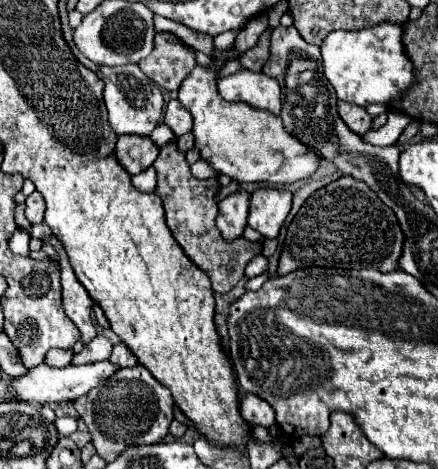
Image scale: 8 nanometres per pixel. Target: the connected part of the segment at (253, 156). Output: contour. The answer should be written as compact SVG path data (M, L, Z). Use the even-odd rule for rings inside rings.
M216 60L210 68L198 66L178 90L178 100L194 116L192 132L202 160L212 164L218 174L230 176L242 184L292 184L310 178L320 164L320 156L288 134L280 116L274 116L268 110L256 110L242 102L226 102L220 98L216 90L216 76L224 64L226 60Z

